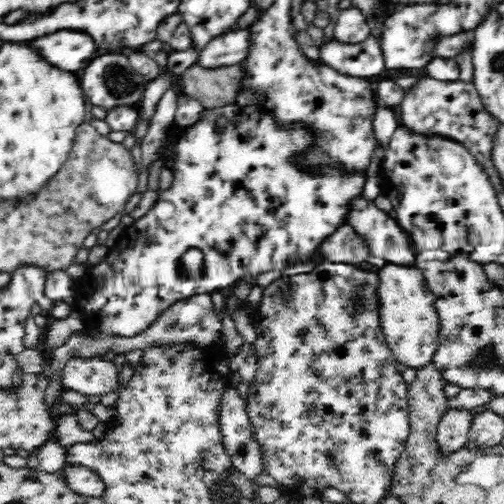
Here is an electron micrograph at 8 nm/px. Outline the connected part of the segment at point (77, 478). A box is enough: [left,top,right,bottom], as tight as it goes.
[60,464,104,498]

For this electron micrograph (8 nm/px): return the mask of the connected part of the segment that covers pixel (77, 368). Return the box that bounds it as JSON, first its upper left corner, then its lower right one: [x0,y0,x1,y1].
[60,356,124,396]

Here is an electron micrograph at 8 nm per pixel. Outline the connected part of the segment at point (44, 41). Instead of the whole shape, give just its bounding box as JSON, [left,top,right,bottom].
[30,32,100,75]

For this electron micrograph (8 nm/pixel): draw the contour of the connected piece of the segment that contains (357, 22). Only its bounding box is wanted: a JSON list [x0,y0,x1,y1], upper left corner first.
[333,5,371,43]

